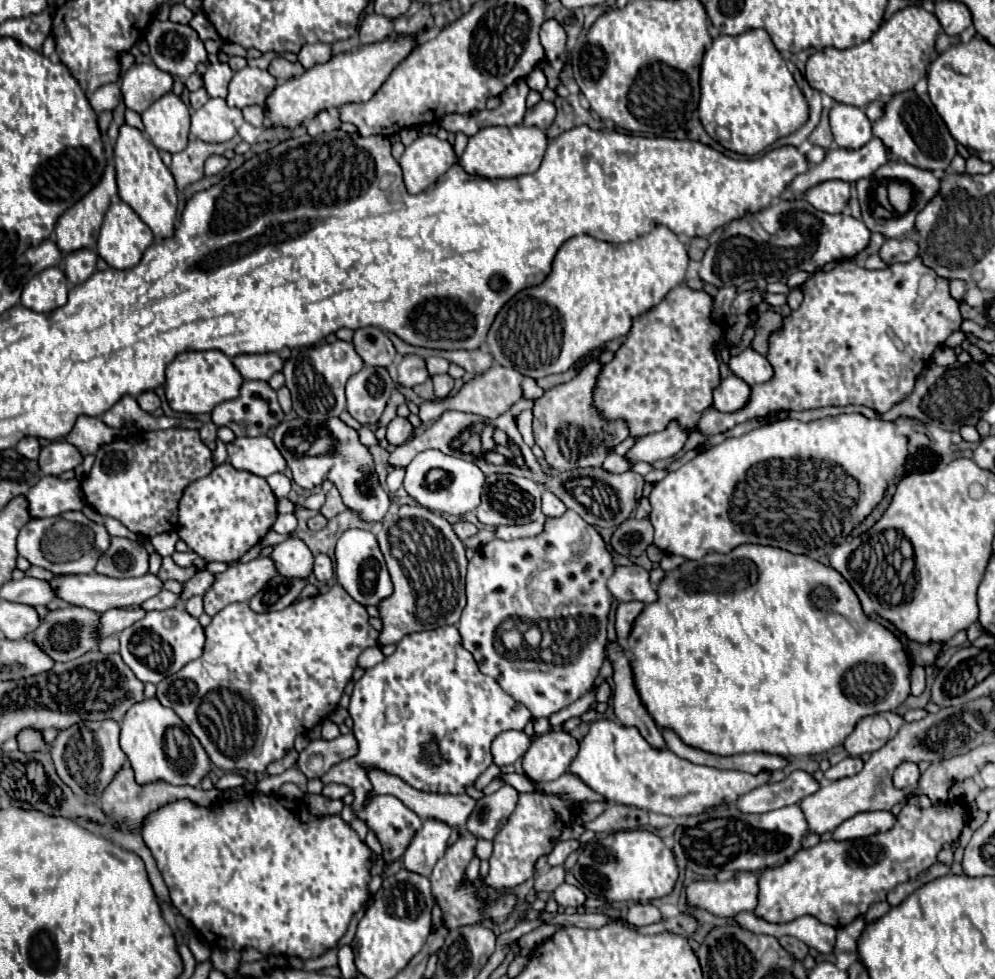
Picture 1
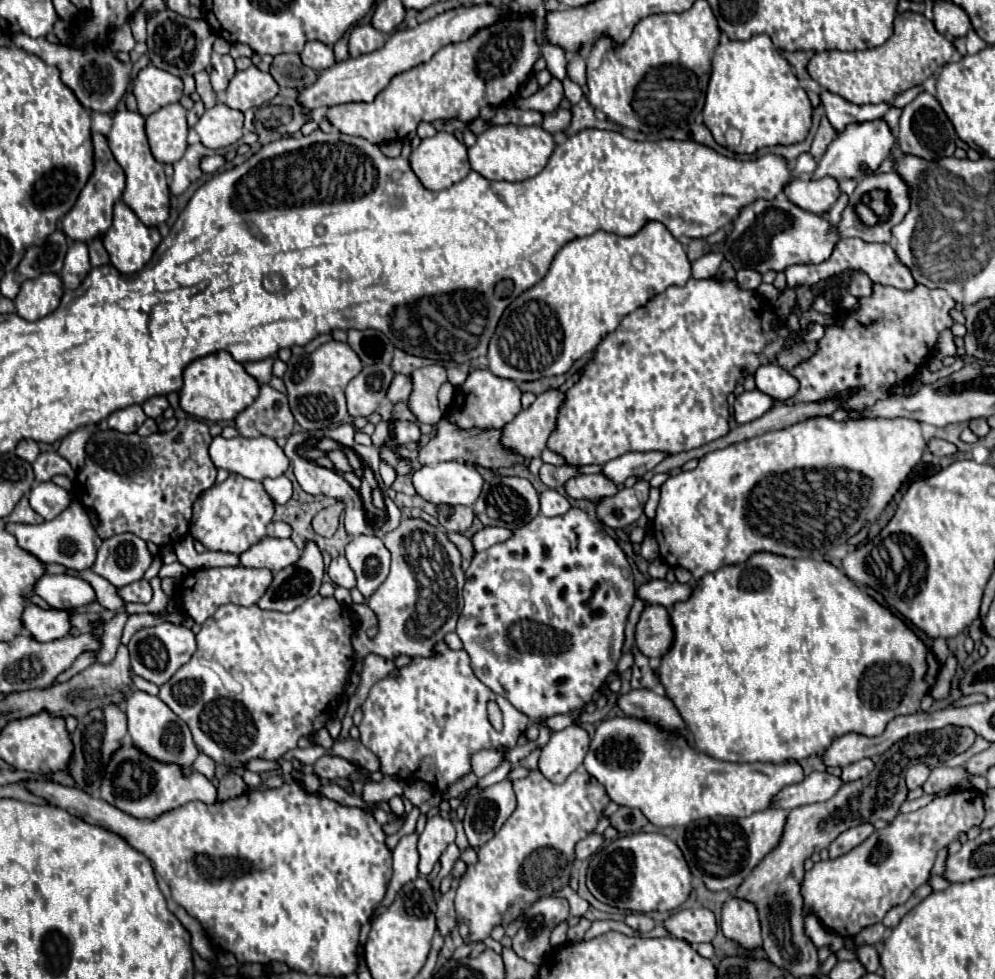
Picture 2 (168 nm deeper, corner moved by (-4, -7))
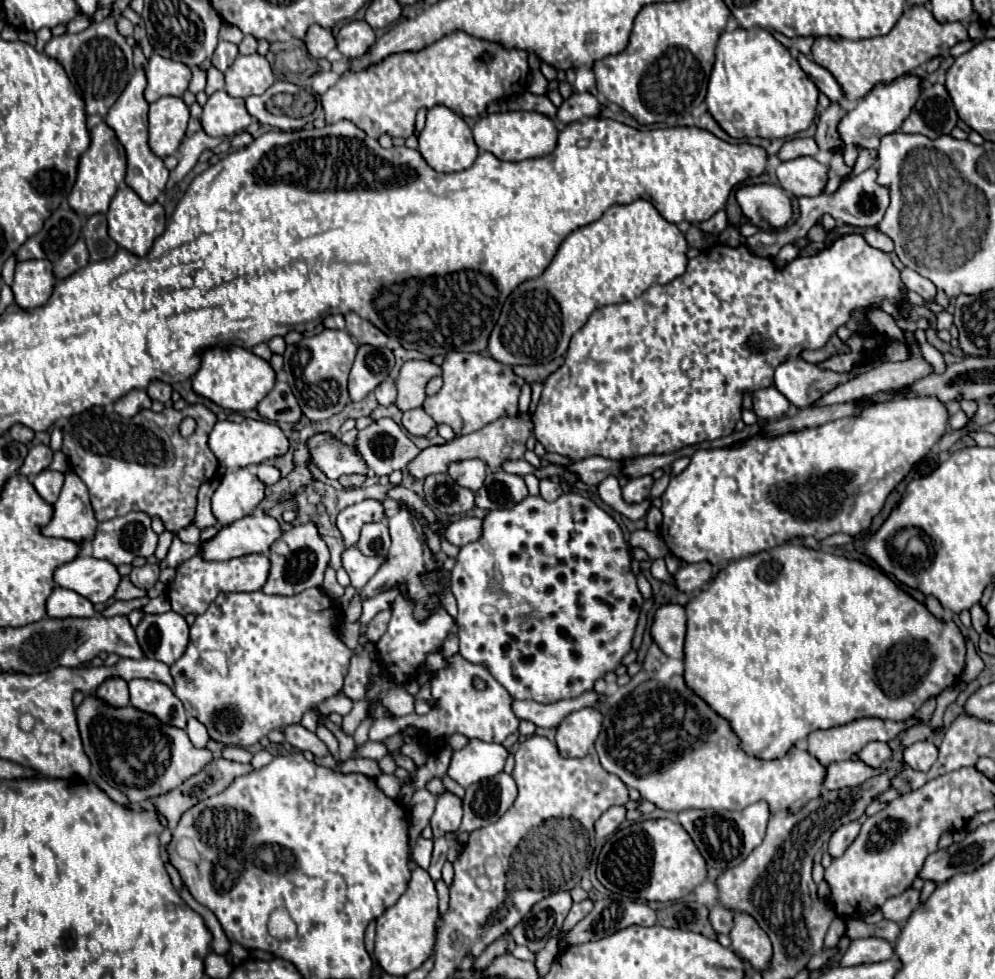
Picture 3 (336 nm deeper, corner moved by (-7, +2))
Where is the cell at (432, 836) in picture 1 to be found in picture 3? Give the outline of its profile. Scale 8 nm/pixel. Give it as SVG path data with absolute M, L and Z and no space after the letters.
M444 792L438 802L436 802L436 810L430 818L430 826L432 826L432 834L434 838L446 836L448 832L458 830L462 822L462 802L456 794L452 792Z

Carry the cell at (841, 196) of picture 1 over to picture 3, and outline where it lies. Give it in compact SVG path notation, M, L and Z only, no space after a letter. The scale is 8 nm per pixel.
M796 158L782 162L776 168L776 176L780 186L792 192L796 198L802 196L818 196L824 192L828 182L828 168L814 158Z

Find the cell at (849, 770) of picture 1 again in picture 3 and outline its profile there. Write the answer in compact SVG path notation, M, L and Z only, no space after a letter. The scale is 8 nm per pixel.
M870 742L870 744L866 744L860 750L860 754L858 754L858 758L866 766L876 766L876 768L882 766L890 756L892 756L892 750L888 748L888 744L882 744L882 742Z

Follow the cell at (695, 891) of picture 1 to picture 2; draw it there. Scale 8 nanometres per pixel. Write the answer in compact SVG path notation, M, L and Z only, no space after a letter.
M731 899L723 905L721 931L727 939L739 943L745 949L761 947L761 927L753 903L741 903L741 899Z

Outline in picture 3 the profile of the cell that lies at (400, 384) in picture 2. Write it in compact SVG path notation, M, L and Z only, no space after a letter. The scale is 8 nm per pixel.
M384 380L376 390L374 390L376 398L380 404L388 406L388 404L394 404L396 402L396 382L394 380Z

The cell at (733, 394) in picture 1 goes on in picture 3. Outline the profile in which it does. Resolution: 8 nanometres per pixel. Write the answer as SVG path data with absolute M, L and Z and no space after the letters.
M774 386L760 388L752 394L752 410L758 418L780 418L790 410L788 398L784 398Z

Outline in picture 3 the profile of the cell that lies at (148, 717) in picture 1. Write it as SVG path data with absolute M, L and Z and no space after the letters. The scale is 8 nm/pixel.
M132 680L130 684L130 704L136 706L136 710L144 710L146 714L152 714L154 718L160 718L160 722L168 722L170 726L186 728L186 712L182 702L172 694L172 690L154 680Z

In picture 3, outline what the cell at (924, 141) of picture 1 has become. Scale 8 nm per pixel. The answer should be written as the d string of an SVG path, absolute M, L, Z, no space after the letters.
M932 84L924 88L902 124L906 134L922 134L926 138L940 138L950 134L958 122L954 104L944 88L944 84Z

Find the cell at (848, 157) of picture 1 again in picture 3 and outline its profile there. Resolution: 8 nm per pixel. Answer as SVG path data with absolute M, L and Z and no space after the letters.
M912 74L900 76L890 84L878 84L866 98L862 98L852 112L848 112L840 124L838 124L838 134L840 140L846 146L856 146L856 148L868 148L868 150L878 150L880 138L884 134L894 134L900 130L904 118L908 118L916 98L918 98L918 84L920 80Z

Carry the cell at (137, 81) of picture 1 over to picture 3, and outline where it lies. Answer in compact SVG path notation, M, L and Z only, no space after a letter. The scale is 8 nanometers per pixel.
M152 54L146 66L146 100L154 102L162 96L182 96L190 82L188 66Z

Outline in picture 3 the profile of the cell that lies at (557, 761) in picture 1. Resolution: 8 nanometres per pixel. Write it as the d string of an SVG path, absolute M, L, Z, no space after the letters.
M582 708L568 714L556 728L556 748L564 758L582 758L592 752L602 726L596 708Z

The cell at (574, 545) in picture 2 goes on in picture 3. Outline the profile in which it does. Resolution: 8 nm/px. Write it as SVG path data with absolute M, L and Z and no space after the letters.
M566 492L554 502L546 502L542 496L528 496L524 502L516 504L512 510L492 510L484 518L484 534L480 540L466 544L460 548L458 562L450 572L452 578L452 594L458 602L458 636L460 636L460 654L472 664L488 666L490 674L512 694L512 698L520 700L536 700L536 702L556 702L562 698L576 698L586 690L594 688L598 678L604 678L606 672L616 670L620 660L630 652L632 636L642 610L642 594L636 586L636 576L630 568L630 554L626 540L622 536L616 520L598 508L590 498L584 498L576 492Z

